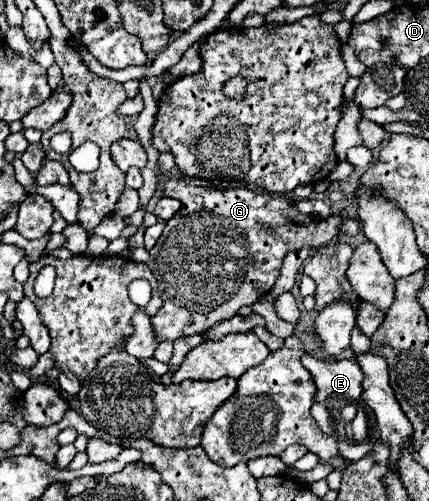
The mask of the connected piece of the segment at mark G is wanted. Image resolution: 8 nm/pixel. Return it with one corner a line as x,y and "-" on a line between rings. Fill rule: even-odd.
169,176
165,194
169,198
181,200
183,208
171,220
167,220
161,238
149,250
151,258
147,266
151,268
151,272
155,272
159,284
167,284
167,288
161,288
163,308
161,312
157,312
157,316
151,318
159,342
203,334
203,330
211,328
213,324
235,316
241,306
255,304
273,288
283,258
291,250
321,248
329,244
337,234
347,233
353,236
361,230
357,219
334,215
329,220
317,220
313,214
301,214
297,210
297,204
285,196
263,194
247,188
207,190
187,184
181,176

